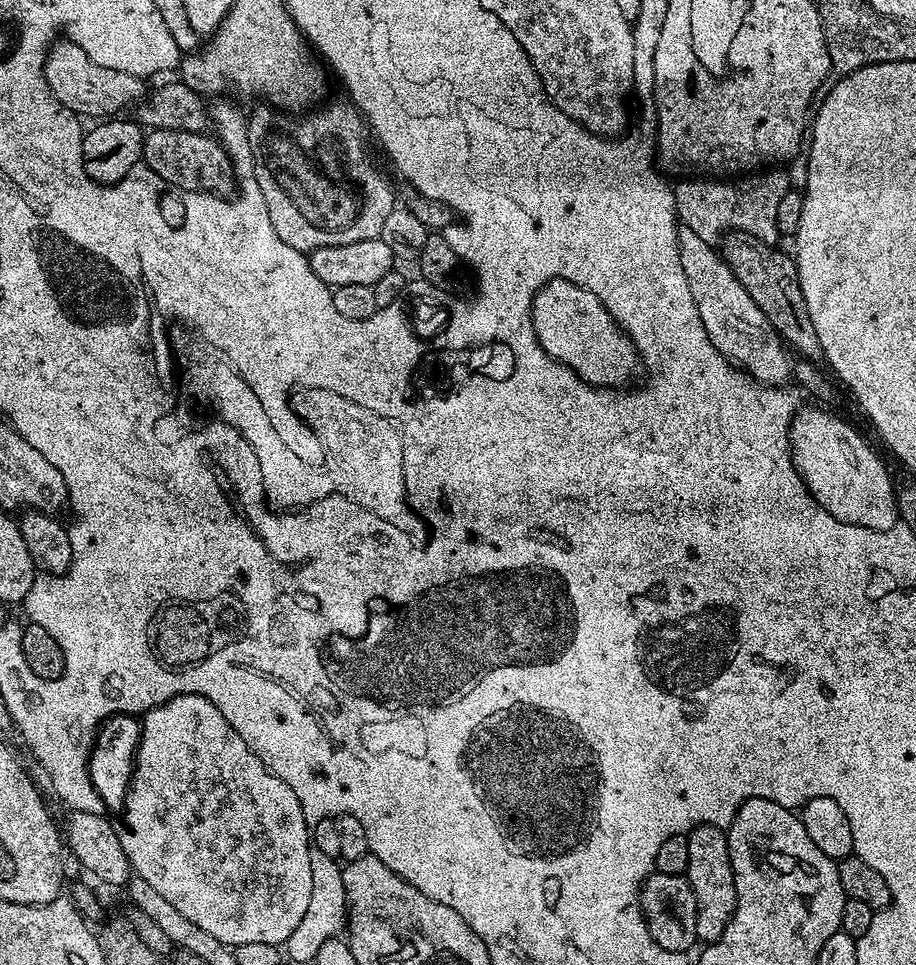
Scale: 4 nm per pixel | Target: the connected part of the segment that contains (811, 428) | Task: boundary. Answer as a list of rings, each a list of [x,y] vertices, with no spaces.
[[[820,406],[801,407],[788,431],[792,461],[810,494],[834,518],[870,530],[890,530],[898,523],[896,488],[880,456],[843,420]]]

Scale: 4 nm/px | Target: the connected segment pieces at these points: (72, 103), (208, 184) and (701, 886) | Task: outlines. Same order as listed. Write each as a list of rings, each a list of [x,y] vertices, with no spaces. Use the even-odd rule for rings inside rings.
[[[60,38],[48,50],[44,59],[44,77],[46,86],[70,111],[81,118],[100,116],[96,118],[116,118],[123,108],[131,109],[133,105],[144,99],[146,95],[145,81],[134,74],[126,74],[126,70],[111,68],[90,59],[86,50],[75,44],[73,40]]]
[[[151,129],[144,138],[143,163],[154,174],[158,174],[167,184],[187,192],[210,192],[225,198],[233,195],[238,177],[233,172],[232,163],[219,139],[211,140],[211,135],[182,130]]]
[[[700,824],[687,833],[687,837],[688,870],[686,875],[696,899],[696,939],[705,945],[710,945],[718,938],[722,938],[722,930],[726,930],[736,909],[734,870],[730,866],[728,833],[725,829],[716,828],[712,824]]]

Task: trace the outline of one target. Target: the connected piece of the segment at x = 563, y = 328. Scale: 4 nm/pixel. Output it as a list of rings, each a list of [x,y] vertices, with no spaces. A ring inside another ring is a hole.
[[[564,277],[552,279],[536,292],[532,299],[531,324],[536,338],[564,336],[560,350],[562,364],[574,370],[587,384],[620,390],[629,383],[627,380],[635,374],[636,368],[638,372],[636,345],[627,332],[618,327],[608,308],[592,291]],[[568,336],[572,336],[572,344],[568,342]],[[580,348],[588,348],[590,352],[582,352]]]

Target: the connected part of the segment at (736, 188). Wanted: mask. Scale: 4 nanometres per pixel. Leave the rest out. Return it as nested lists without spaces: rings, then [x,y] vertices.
[[[760,170],[739,178],[684,178],[672,188],[679,223],[694,230],[702,242],[715,245],[725,234],[745,232],[775,245],[781,239],[776,225],[778,202],[790,190],[787,171]]]

